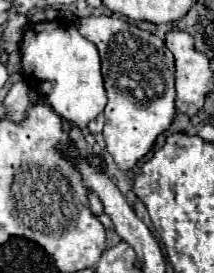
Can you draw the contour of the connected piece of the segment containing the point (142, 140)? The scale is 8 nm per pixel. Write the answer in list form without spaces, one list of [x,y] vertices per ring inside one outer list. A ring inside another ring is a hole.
[[[90,16],[78,20],[78,32],[90,40],[102,58],[102,76],[108,94],[104,110],[106,150],[122,170],[146,156],[154,140],[172,124],[176,108],[174,58],[164,40],[116,16]]]

